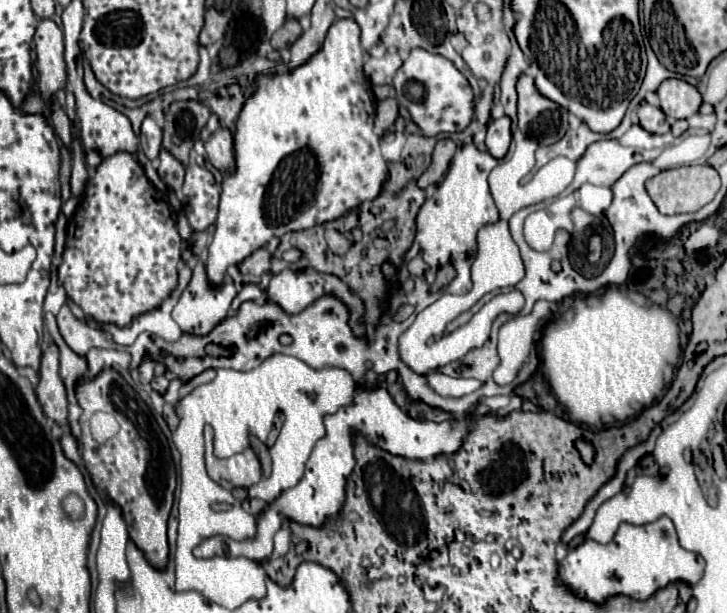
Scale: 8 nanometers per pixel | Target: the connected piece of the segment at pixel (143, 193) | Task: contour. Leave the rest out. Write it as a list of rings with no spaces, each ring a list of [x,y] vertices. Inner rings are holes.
[[[117,152],[105,160],[101,160],[101,164],[97,166],[95,172],[91,172],[89,176],[89,182],[87,182],[87,188],[85,192],[81,194],[79,198],[79,206],[75,208],[69,224],[67,224],[67,242],[65,242],[65,252],[63,252],[63,262],[59,266],[59,282],[63,284],[67,296],[71,302],[75,302],[87,316],[91,316],[95,322],[99,324],[115,324],[119,328],[127,328],[131,326],[131,322],[141,316],[141,314],[147,314],[151,310],[155,310],[157,306],[163,304],[163,300],[169,298],[169,294],[177,288],[177,264],[181,262],[181,246],[183,246],[183,240],[177,232],[177,216],[171,208],[171,204],[157,194],[157,190],[153,188],[153,184],[149,182],[149,178],[145,176],[145,170],[143,166],[139,164],[139,160],[135,160],[129,152]]]

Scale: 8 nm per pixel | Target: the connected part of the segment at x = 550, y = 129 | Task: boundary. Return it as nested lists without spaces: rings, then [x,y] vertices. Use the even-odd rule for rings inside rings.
[[[523,74],[517,80],[517,94],[521,132],[541,146],[559,142],[569,128],[569,112],[543,94],[537,94],[537,88],[533,86],[533,78],[529,74]]]

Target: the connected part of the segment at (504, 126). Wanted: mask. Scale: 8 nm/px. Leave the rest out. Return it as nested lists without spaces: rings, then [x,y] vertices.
[[[503,116],[489,124],[485,144],[487,144],[489,154],[493,154],[493,158],[497,160],[505,158],[511,144],[511,118],[509,116]]]

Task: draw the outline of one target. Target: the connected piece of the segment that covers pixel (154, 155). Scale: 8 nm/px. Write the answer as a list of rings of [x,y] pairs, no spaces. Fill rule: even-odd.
[[[147,116],[147,118],[143,120],[139,142],[141,142],[143,154],[145,154],[149,160],[157,160],[157,158],[159,158],[161,142],[163,142],[163,140],[161,140],[161,128],[155,124],[155,120],[153,120],[151,116]]]

